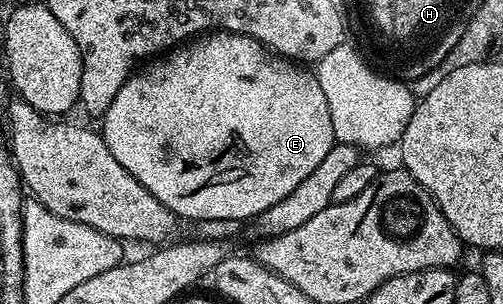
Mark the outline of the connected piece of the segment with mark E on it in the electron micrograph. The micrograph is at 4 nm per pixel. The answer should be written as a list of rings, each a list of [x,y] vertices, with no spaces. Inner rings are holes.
[[[208,32],[152,60],[147,67],[144,73],[139,71],[132,75],[121,91],[117,91],[113,103],[109,103],[109,111],[101,118],[101,132],[109,151],[113,151],[113,159],[117,159],[117,163],[121,163],[121,167],[125,167],[125,171],[129,171],[129,175],[141,183],[141,187],[148,189],[159,202],[169,207],[176,218],[188,217],[192,223],[209,219],[250,222],[261,215],[261,211],[269,211],[273,203],[281,203],[281,199],[285,199],[285,195],[289,195],[289,191],[293,191],[293,187],[297,187],[297,183],[301,183],[301,179],[305,179],[305,175],[309,175],[309,171],[313,171],[313,167],[317,167],[317,163],[321,163],[321,159],[325,159],[325,155],[329,155],[329,151],[337,144],[329,103],[325,103],[325,91],[321,91],[318,76],[312,70],[311,73],[307,70],[310,68],[272,53],[267,46],[243,33]]]

